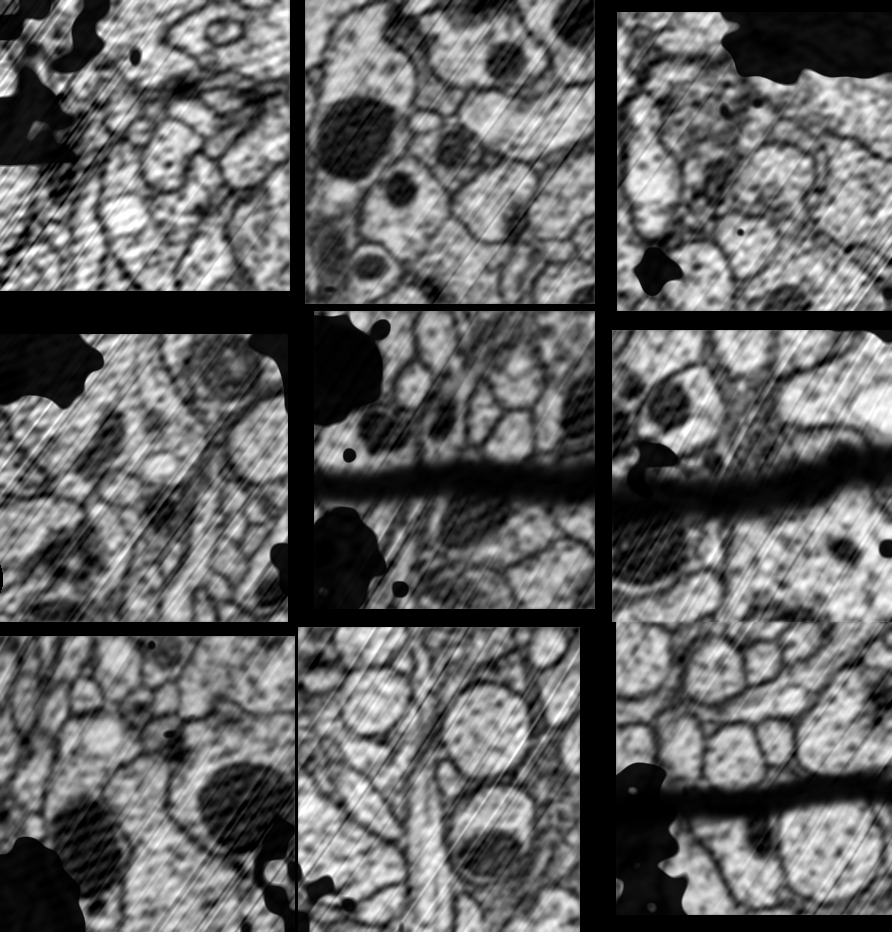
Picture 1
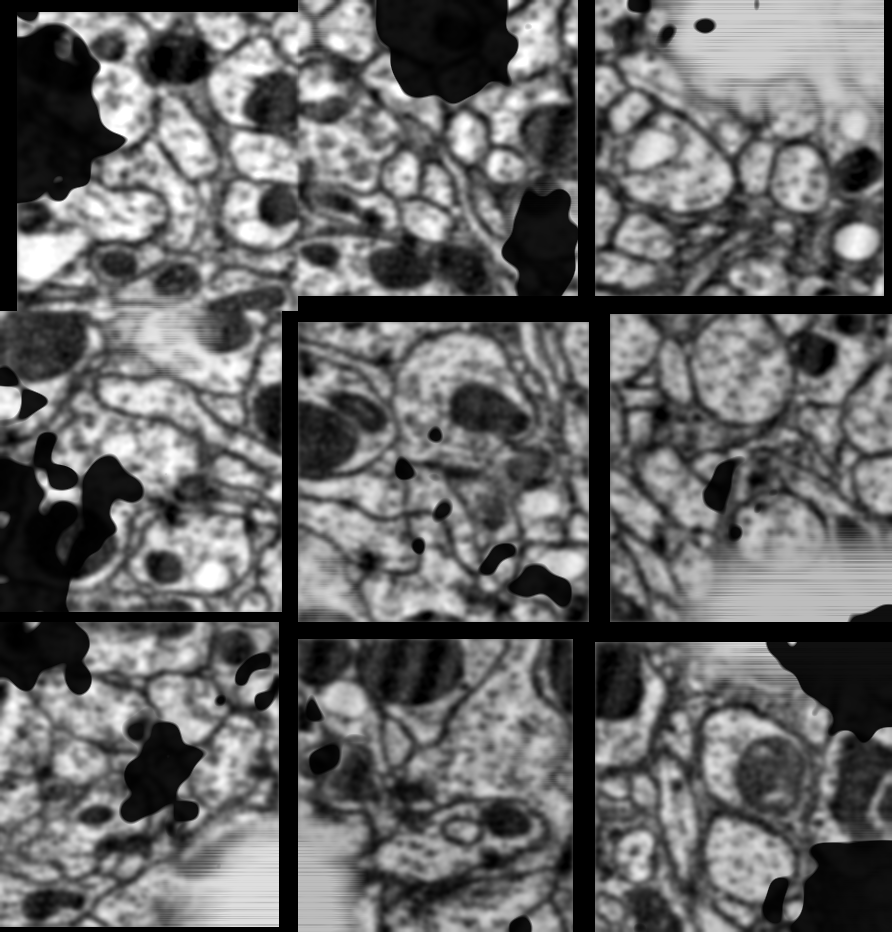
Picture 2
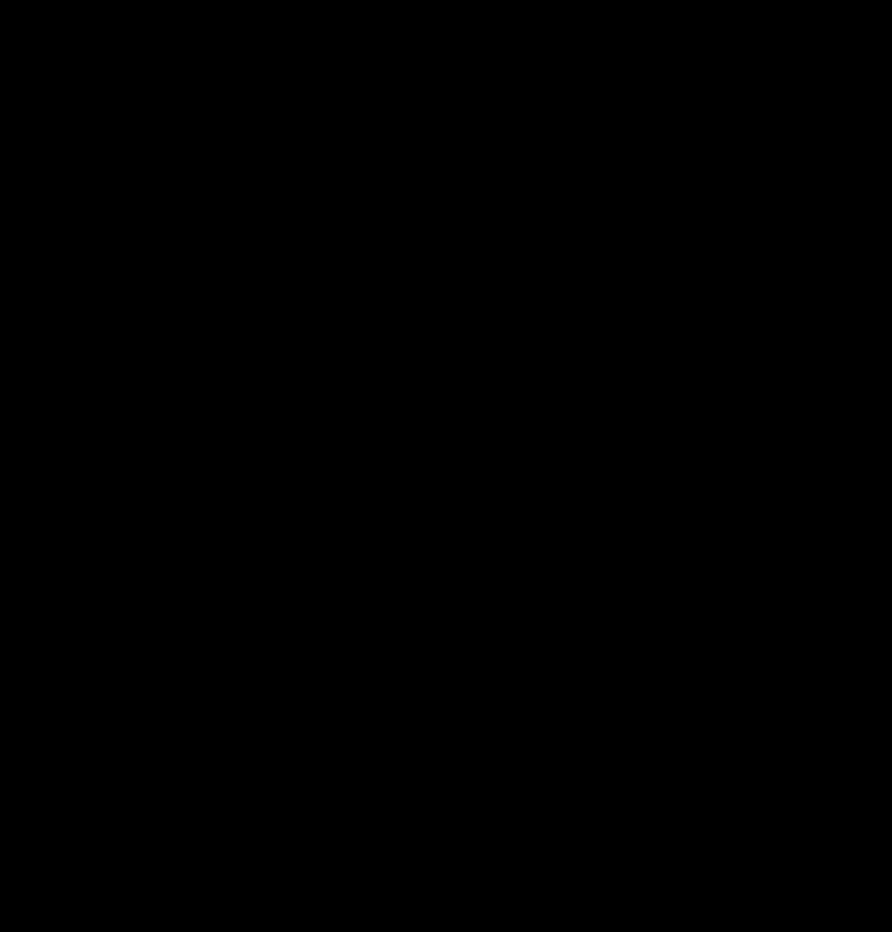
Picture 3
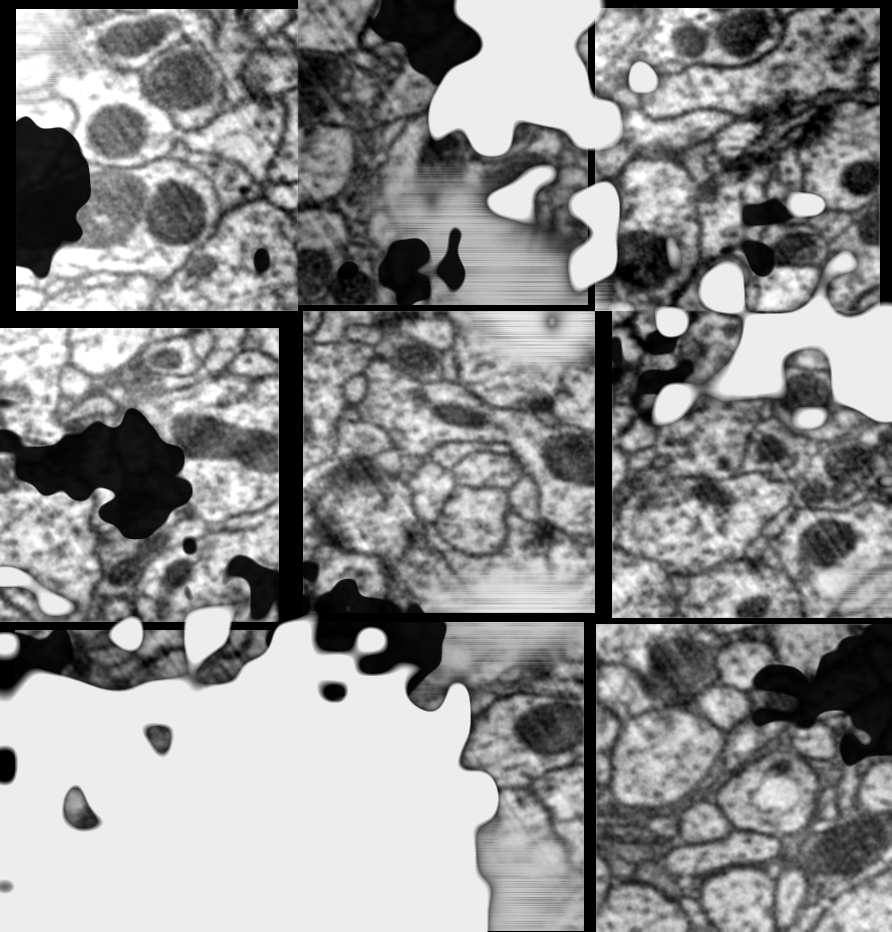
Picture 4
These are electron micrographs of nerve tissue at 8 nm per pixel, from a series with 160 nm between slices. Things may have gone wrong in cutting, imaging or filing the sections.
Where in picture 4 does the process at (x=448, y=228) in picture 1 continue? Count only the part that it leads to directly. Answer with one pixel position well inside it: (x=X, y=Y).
(x=251, y=364)

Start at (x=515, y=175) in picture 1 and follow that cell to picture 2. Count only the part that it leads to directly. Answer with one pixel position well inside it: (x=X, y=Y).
(x=191, y=709)

